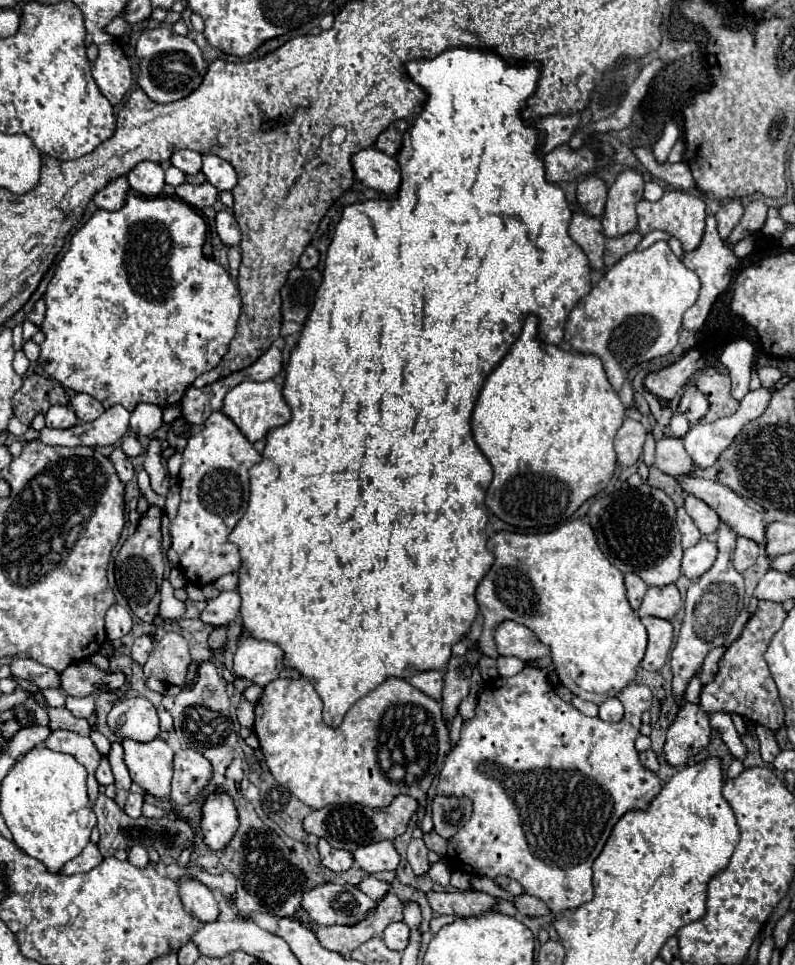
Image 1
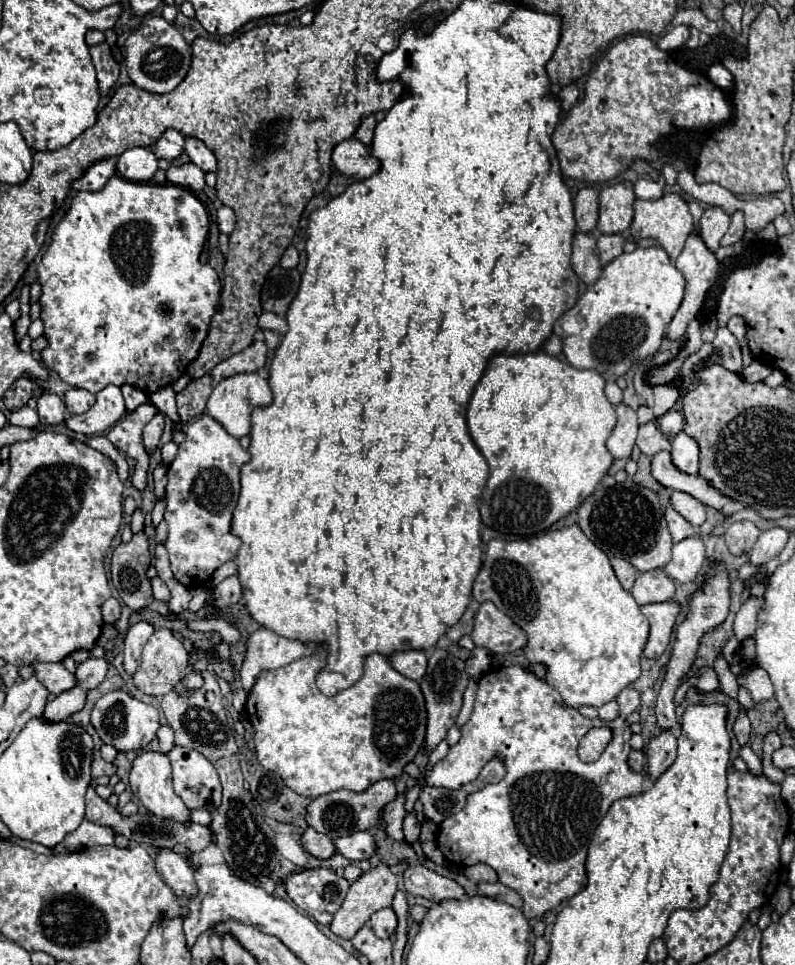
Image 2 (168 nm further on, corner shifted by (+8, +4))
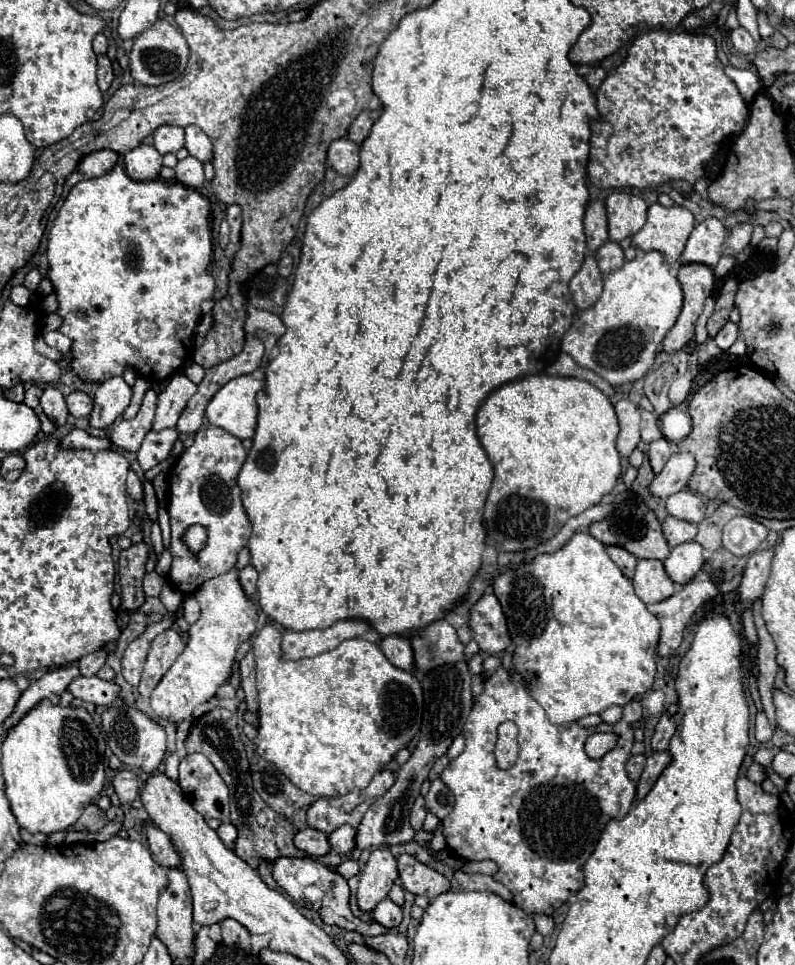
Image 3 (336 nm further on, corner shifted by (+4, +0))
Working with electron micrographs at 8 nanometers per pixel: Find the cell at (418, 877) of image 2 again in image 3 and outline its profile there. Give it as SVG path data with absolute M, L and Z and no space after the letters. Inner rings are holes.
M399 855L397 861L399 861L399 879L405 891L413 895L425 895L429 899L449 891L449 879L445 879L439 871L423 865L415 857Z

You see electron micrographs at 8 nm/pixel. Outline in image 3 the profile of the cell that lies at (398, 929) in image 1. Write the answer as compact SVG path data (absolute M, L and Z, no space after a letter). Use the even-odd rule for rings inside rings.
M385 897L373 909L373 919L379 921L387 929L395 929L401 923L401 907L397 903L393 903L389 897Z

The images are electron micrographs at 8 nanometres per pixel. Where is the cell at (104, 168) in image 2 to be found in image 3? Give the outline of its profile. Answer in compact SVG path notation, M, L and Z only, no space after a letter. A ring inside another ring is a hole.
M99 149L93 151L89 155L83 155L81 161L77 163L75 171L65 179L65 183L71 187L83 179L91 179L91 177L99 177L103 173L107 173L115 163L117 163L117 153L111 149Z

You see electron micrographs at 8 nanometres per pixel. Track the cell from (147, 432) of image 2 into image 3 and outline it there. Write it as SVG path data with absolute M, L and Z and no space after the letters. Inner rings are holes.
M177 373L171 377L167 387L157 395L157 411L153 429L167 429L175 427L181 411L185 409L191 395L197 391L197 385L187 379L183 373Z

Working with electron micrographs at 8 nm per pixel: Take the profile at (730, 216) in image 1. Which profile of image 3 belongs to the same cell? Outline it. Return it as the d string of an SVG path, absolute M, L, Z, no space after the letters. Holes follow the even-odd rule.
M709 217L705 221L701 221L699 225L695 225L685 251L681 255L681 263L701 263L707 265L711 269L715 269L717 261L721 259L721 245L727 237L727 231L723 227L723 223L715 217Z

